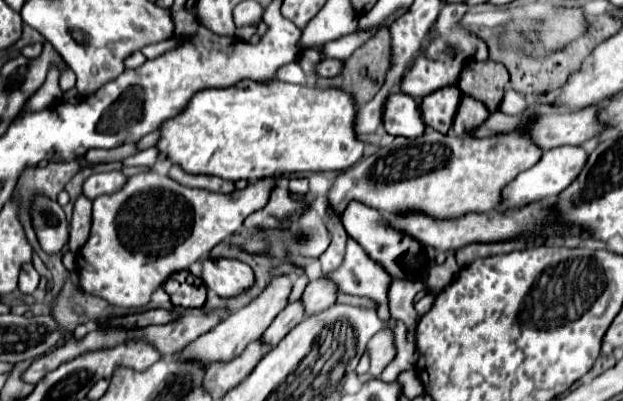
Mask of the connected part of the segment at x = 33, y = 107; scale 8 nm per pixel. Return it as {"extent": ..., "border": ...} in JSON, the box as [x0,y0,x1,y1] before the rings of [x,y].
{"extent":[25,65,63,111],"border":[[[51,65],[45,85],[41,85],[41,89],[37,89],[37,93],[27,101],[25,109],[29,111],[39,111],[45,109],[49,105],[53,105],[55,101],[59,101],[63,97],[63,91],[59,89],[59,67]]]}

